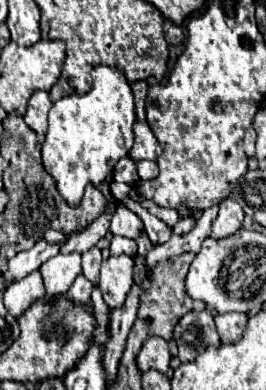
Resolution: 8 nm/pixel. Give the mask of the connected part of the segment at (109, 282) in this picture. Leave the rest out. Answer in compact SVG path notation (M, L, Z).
M126 254L110 256L102 262L100 270L100 290L104 302L110 308L118 308L126 294L130 292L130 284L134 282L134 260Z

